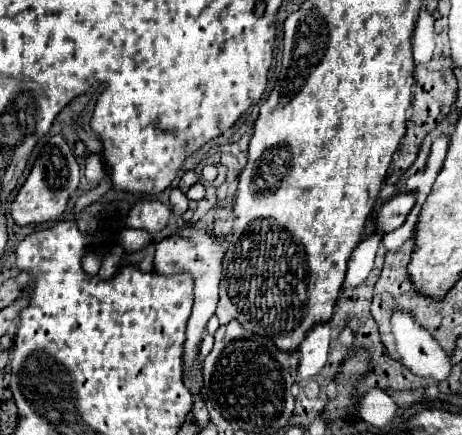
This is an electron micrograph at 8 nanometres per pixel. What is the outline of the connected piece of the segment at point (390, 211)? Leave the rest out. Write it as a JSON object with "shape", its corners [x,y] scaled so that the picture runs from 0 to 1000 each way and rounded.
{"shape":[[[866,446],[840,464],[827,469],[823,487],[814,497],[805,497],[805,515],[810,515],[810,533],[848,533],[861,520],[870,520],[879,510],[879,497],[887,492],[887,483],[900,469],[900,446]]]}

